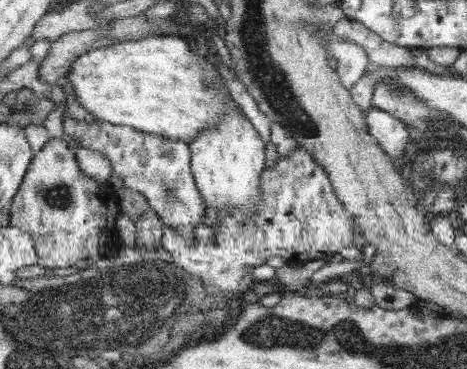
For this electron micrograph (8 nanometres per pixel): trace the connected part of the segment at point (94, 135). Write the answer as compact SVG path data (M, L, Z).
M65 113L65 133L79 139L79 146L103 152L114 167L114 173L123 180L125 187L138 191L150 205L150 211L172 228L179 236L195 241L195 229L205 219L205 202L196 186L191 168L190 145L162 135L144 132L130 125L109 122L80 125Z

